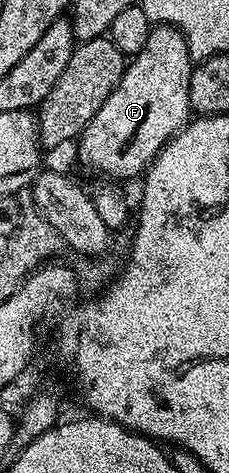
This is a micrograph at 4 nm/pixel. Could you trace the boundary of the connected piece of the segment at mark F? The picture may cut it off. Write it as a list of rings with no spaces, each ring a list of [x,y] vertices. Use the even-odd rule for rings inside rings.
[[[165,25],[151,26],[144,49],[127,62],[120,85],[112,89],[112,97],[100,105],[100,113],[92,117],[77,140],[83,165],[90,171],[99,171],[110,181],[137,180],[165,143],[191,118],[188,97],[191,70],[192,60],[182,32]]]

